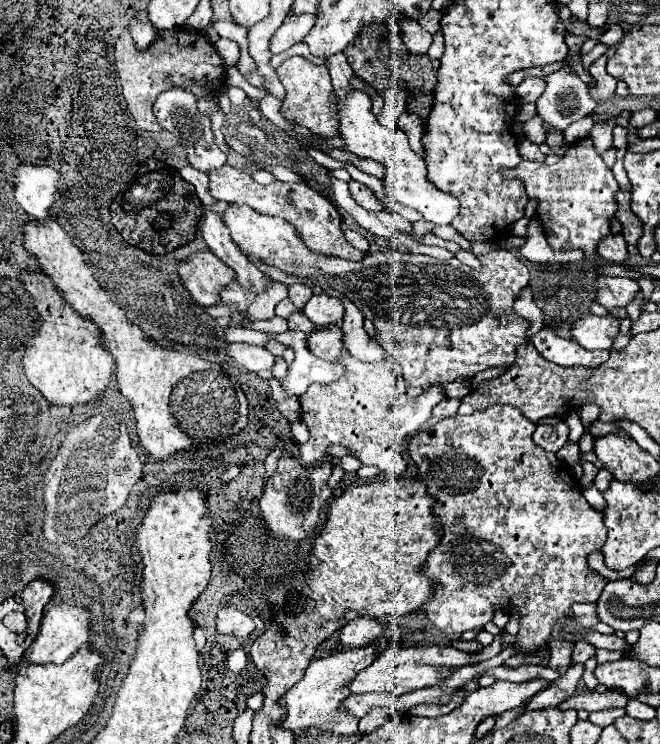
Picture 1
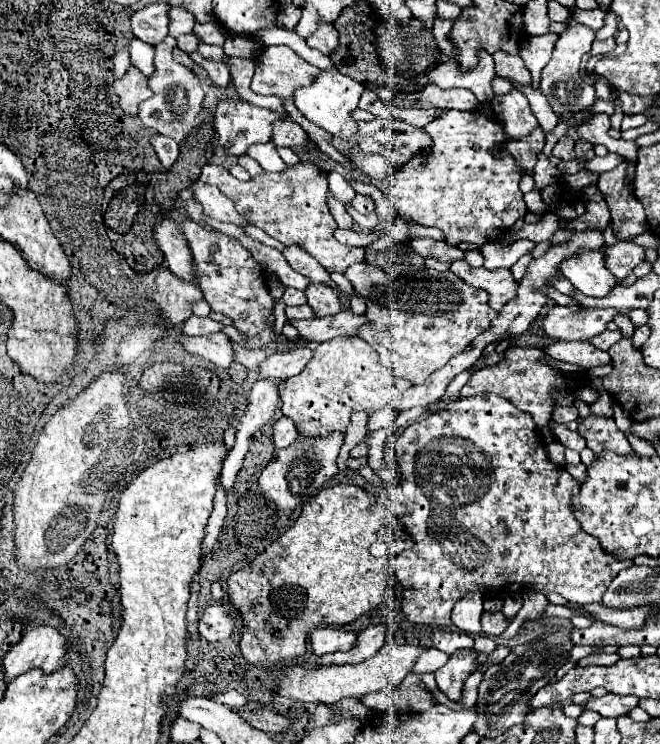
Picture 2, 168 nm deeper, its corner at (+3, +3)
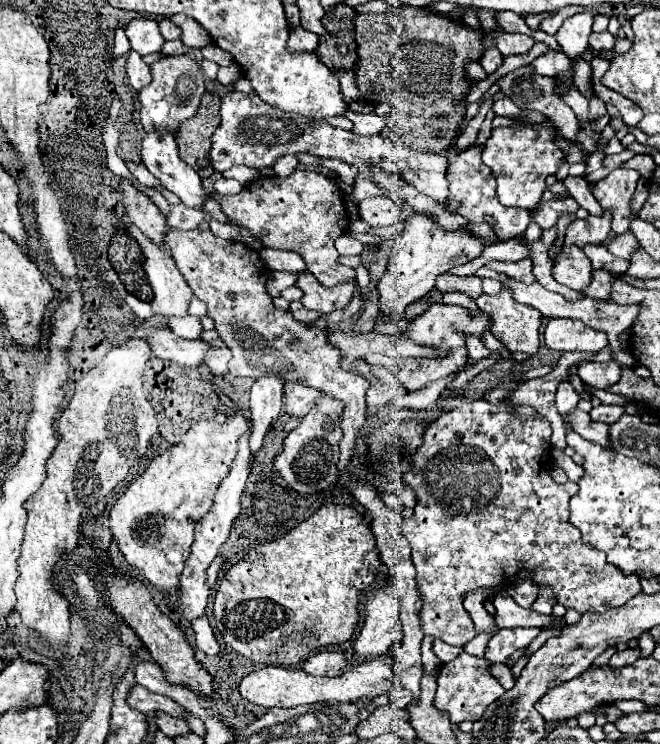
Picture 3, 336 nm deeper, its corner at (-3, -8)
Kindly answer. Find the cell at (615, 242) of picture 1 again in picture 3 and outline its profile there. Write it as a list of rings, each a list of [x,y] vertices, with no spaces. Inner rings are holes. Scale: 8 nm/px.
[[[522,66],[510,74],[506,74],[504,78],[498,80],[498,86],[502,88],[502,92],[514,100],[514,104],[518,104],[520,108],[524,110],[538,110],[542,112],[548,120],[552,120],[552,124],[556,124],[556,130],[568,138],[568,140],[574,140],[576,138],[576,132],[580,132],[580,124],[572,112],[570,106],[566,106],[556,94],[554,94],[554,86],[556,86],[556,80],[554,78],[548,78],[548,76],[540,76],[536,74],[530,66]]]

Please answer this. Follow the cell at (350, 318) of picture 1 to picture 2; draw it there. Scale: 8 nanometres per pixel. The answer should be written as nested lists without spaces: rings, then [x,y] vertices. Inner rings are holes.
[[[288,245],[288,247],[284,247],[282,255],[284,255],[286,263],[288,263],[290,267],[294,267],[294,271],[302,273],[302,275],[308,277],[312,283],[326,283],[326,285],[334,287],[334,289],[340,293],[340,299],[342,299],[344,309],[350,309],[350,301],[342,295],[342,291],[340,291],[340,289],[332,283],[332,279],[326,275],[326,269],[322,269],[322,267],[320,267],[320,265],[302,249],[302,247]]]

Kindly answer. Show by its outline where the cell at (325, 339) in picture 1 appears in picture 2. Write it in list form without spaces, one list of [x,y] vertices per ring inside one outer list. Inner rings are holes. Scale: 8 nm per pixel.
[[[296,349],[294,353],[272,353],[260,363],[260,379],[280,379],[284,381],[286,377],[296,375],[298,371],[304,369],[306,361],[310,361],[312,351],[306,349]]]

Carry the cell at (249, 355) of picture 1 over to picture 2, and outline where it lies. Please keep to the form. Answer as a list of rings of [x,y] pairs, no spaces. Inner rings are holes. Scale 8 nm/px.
[[[208,333],[200,337],[190,337],[190,335],[180,335],[178,343],[194,355],[200,355],[208,359],[214,365],[232,365],[232,345],[224,333]]]

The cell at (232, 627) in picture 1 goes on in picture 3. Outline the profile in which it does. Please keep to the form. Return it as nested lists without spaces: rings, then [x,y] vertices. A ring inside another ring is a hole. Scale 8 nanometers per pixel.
[[[200,616],[200,618],[192,620],[192,628],[194,628],[194,634],[196,634],[196,646],[204,654],[218,654],[220,652],[220,644],[218,644],[216,634],[214,634],[206,616]]]

